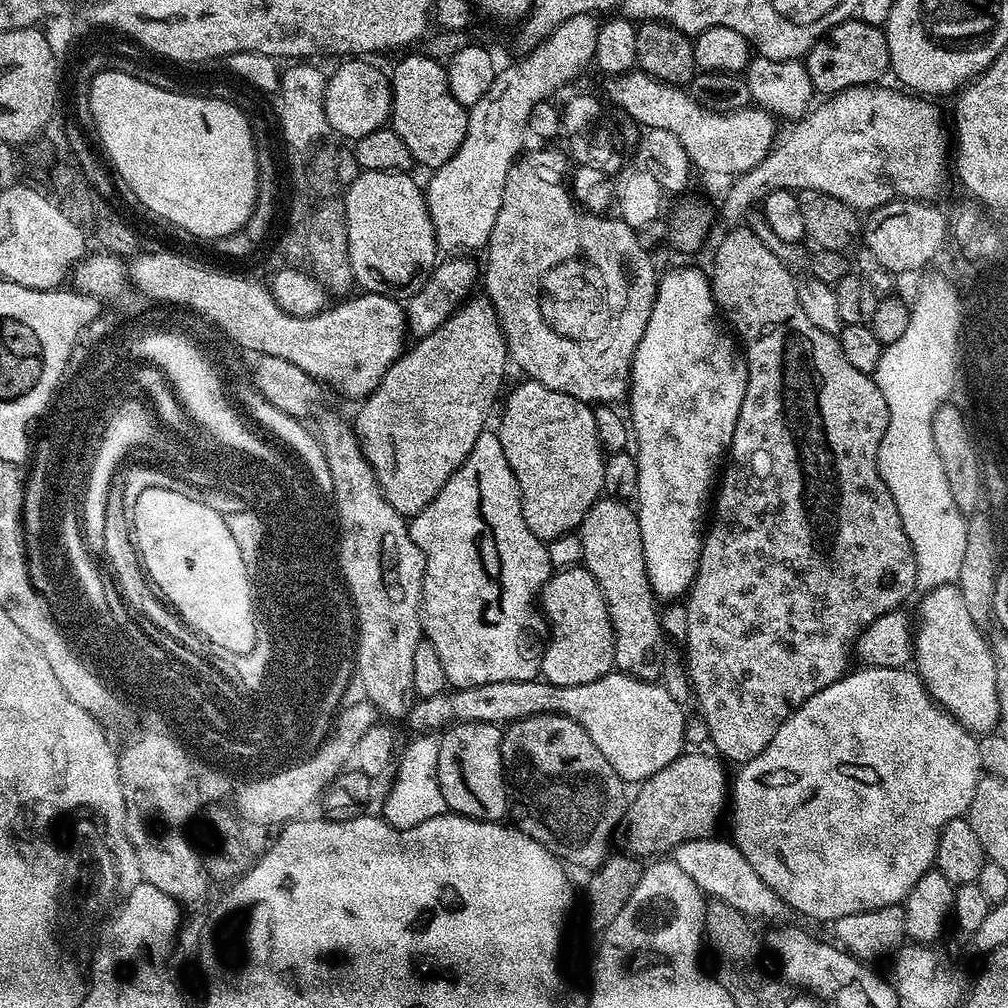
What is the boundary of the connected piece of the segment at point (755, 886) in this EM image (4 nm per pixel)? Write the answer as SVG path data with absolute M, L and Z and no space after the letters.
M711 836L686 841L674 847L670 858L694 880L705 895L726 901L749 919L772 920L780 917L786 910L784 901L762 882L735 844L724 840L718 839L718 836Z

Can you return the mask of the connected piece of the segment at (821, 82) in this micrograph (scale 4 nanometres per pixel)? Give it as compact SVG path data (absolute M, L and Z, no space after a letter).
M849 18L834 26L808 49L806 67L810 82L817 93L832 97L850 87L875 85L883 81L888 67L888 43L883 27L867 24L859 18Z

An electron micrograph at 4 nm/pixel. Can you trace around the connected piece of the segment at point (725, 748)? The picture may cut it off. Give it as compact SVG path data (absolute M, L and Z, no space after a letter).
M736 226L728 230L724 241L717 246L712 258L710 283L717 309L734 332L736 327L735 335L742 345L742 355L748 366L748 385L742 398L742 410L738 410L738 426L734 426L730 449L732 465L724 476L724 485L721 488L719 485L714 500L716 513L713 516L711 513L710 523L703 533L698 570L692 587L686 593L688 633L682 642L683 647L688 647L688 676L692 679L692 688L696 691L704 724L708 727L708 736L717 749L712 748L725 761L733 760L736 766L743 766L762 754L770 738L774 738L778 726L782 726L792 712L826 686L841 680L849 671L848 656L850 660L850 653L864 628L887 612L897 611L903 605L900 603L911 592L917 591L916 555L910 538L906 538L898 506L894 506L894 498L886 482L882 482L882 474L878 470L878 450L888 425L886 398L882 398L882 390L869 373L850 366L846 354L842 354L839 339L833 333L818 330L818 326L810 322L806 310L802 310L802 302L798 300L797 277L792 277L791 270L772 253L771 246L764 244L758 233L744 227Z

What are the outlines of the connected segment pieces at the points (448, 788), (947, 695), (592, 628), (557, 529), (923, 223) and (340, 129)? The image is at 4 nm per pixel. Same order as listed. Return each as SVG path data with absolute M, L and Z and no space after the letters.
M456 722L443 735L439 737L436 773L445 809L472 820L503 821L508 816L508 789L500 749L501 729L486 722Z
M943 584L937 588L929 588L921 596L924 597L920 600L920 624L918 620L914 628L916 675L924 683L932 699L969 732L987 734L993 731L1000 723L998 695L995 690L995 670L991 664L989 641L981 625L974 623L970 618L970 610L966 610L966 602L962 602L962 594L956 584Z
M577 566L553 571L538 600L546 600L546 590L548 600L562 600L562 604L552 604L556 606L556 616L546 621L550 630L558 630L558 638L556 644L545 643L544 657L540 659L543 679L558 686L582 686L613 671L616 659L610 614L602 590L588 569Z
M524 378L521 381L508 397L503 397L499 409L498 435L506 454L506 462L510 462L510 470L514 470L514 478L520 487L522 518L526 518L526 526L530 526L536 537L547 542L565 536L568 532L576 532L589 510L601 499L606 456L598 442L593 405L578 398L570 398L570 394L550 390L537 380Z
M896 199L869 211L862 224L862 244L864 240L869 254L888 272L927 269L948 238L946 216L934 205L917 199Z
M348 58L337 64L340 65L328 76L324 99L326 118L337 137L345 136L349 142L355 142L389 123L392 85L385 72L370 66L363 58Z

